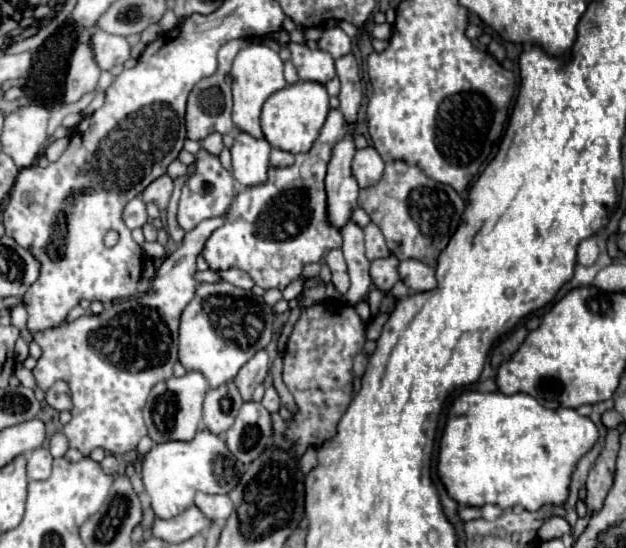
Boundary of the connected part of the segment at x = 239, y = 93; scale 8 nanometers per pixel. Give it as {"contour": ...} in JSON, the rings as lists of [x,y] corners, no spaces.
{"contour":[[[249,44],[237,54],[231,68],[231,76],[233,76],[233,84],[231,84],[233,86],[233,122],[239,130],[261,138],[263,136],[259,126],[261,106],[273,92],[287,86],[283,78],[283,60],[279,58],[275,50],[271,50],[265,44]]]}

